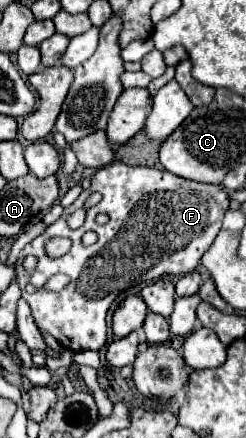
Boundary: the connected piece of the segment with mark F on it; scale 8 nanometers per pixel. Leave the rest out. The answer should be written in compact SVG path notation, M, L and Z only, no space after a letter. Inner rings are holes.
M113 161L107 167L97 169L91 175L89 189L85 189L53 225L49 225L21 251L21 255L33 255L37 259L37 267L31 275L25 273L23 265L19 263L21 293L27 303L31 293L31 309L37 329L55 337L65 349L99 351L107 341L105 315L117 295L127 291L129 285L155 281L161 275L195 271L199 259L215 241L227 207L227 191L223 191L221 185L195 183L169 171L133 167L123 161ZM93 191L99 191L103 199L95 207L87 209L87 219L77 231L95 231L97 235L101 233L101 239L91 245L93 251L67 251L63 257L49 259L43 251L43 243L55 235L67 237L69 213L73 213L75 207L83 207L87 195ZM101 211L111 217L103 227L95 223L95 215ZM99 247L103 247L103 251L99 251ZM55 273L65 273L71 277L71 281L61 293L47 293L43 285Z

